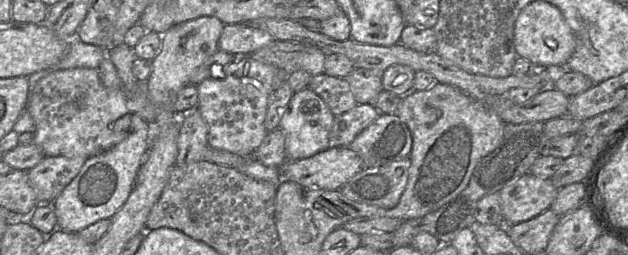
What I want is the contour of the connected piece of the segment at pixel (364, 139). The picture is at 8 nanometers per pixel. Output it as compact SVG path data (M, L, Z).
M380 114L348 147L360 156L364 168L380 167L409 157L412 135L396 114Z

